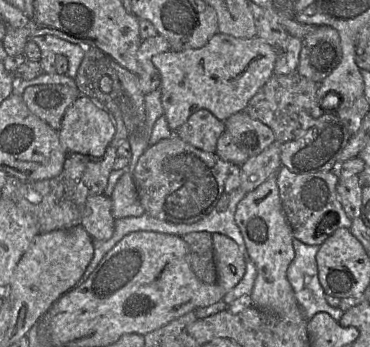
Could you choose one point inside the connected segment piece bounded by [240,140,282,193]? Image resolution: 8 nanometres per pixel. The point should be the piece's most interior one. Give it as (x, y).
(257, 169)

